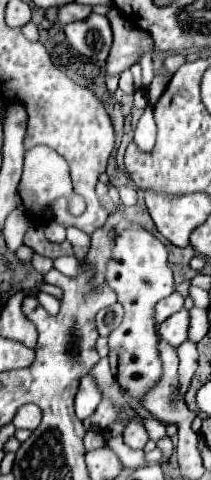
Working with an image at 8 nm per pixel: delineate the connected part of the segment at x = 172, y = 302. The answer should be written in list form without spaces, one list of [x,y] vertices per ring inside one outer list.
[[[173,292],[171,296],[167,296],[161,302],[157,302],[157,306],[155,306],[155,322],[161,324],[163,320],[173,316],[181,308],[183,308],[183,296],[179,292]]]

